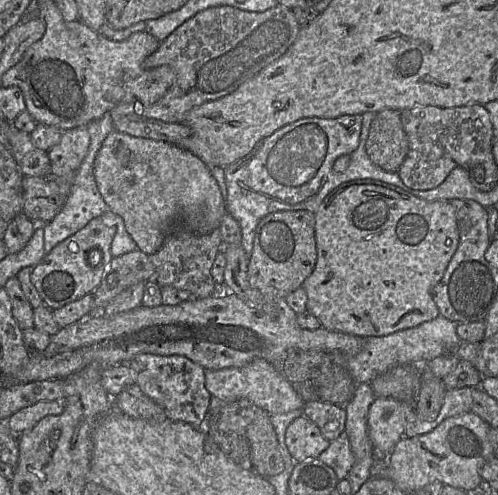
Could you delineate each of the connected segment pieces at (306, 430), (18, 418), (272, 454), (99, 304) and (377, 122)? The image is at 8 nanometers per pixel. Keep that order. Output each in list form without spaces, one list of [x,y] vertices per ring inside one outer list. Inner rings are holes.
[[[306,416],[296,418],[287,428],[285,444],[297,462],[319,458],[319,455],[330,445],[319,427]]]
[[[64,400],[40,401],[12,414],[5,422],[13,433],[32,429],[43,417],[59,415],[64,410]]]
[[[257,407],[256,417],[247,428],[253,470],[265,478],[285,469],[285,461],[270,417],[267,411]]]
[[[140,249],[114,257],[100,285],[92,293],[94,309],[87,316],[103,316],[99,313],[114,297],[132,285],[153,279],[154,275],[151,255]]]
[[[384,109],[376,113],[365,150],[373,164],[386,172],[398,172],[408,153],[400,111]]]

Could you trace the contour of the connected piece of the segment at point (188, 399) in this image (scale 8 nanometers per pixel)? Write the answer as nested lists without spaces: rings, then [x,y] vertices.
[[[151,353],[135,355],[129,361],[129,366],[137,373],[136,383],[164,409],[168,419],[184,421],[201,429],[212,397],[205,386],[205,368],[183,355],[162,356]]]

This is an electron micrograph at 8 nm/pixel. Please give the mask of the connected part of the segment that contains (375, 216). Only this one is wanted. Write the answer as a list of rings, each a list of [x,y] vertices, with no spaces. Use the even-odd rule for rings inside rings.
[[[373,179],[354,180],[332,191],[321,203],[315,215],[315,239],[317,260],[313,272],[304,280],[307,293],[307,309],[320,321],[321,326],[330,331],[338,331],[358,337],[381,337],[394,332],[414,328],[437,318],[440,313],[433,299],[432,290],[441,281],[459,245],[459,227],[455,209],[450,201],[428,202],[403,189]]]

